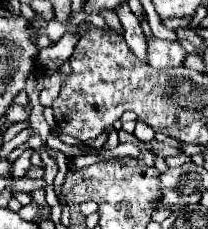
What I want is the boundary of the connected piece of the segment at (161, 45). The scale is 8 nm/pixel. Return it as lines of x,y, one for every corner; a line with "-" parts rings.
157,37
147,39
149,45
149,65
155,69
181,67
187,59
187,51
175,41
161,41

